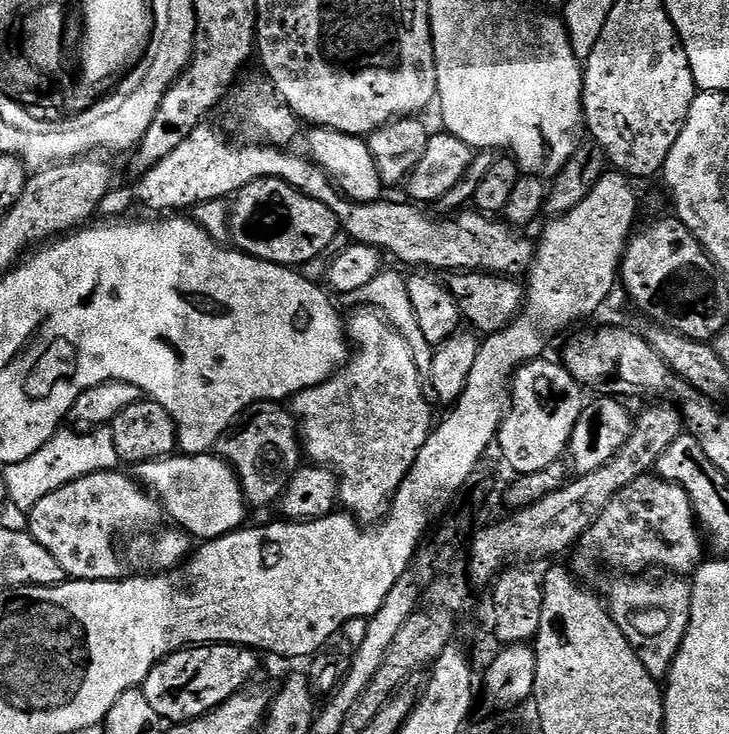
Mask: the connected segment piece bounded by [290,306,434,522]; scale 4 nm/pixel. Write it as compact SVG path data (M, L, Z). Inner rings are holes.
M371 307L372 308L356 308L352 312L352 317L350 315L347 317L346 332L350 337L351 343L354 345L354 351L349 355L348 363L345 364L343 368L336 371L333 376L329 376L326 382L322 382L318 386L307 388L306 390L296 393L290 404L291 411L298 421L302 448L306 453L307 459L309 456L309 461L311 461L312 464L323 464L338 473L338 479L340 481L339 503L341 505L344 503L345 506L343 505L343 507L361 522L379 522L387 517L393 496L395 496L396 491L400 489L401 482L408 477L408 472L414 466L414 462L418 458L418 454L422 450L426 438L434 427L432 408L428 405L430 396L424 392L425 381L421 379L418 367L415 366L414 353L410 350L410 343L408 343L403 334L388 321L387 315L385 315L379 307Z

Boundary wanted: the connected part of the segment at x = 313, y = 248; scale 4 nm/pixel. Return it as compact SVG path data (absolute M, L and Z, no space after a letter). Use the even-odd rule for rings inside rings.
M278 178L250 182L230 204L231 243L271 264L304 266L300 264L310 263L335 242L336 232L338 236L338 221L329 208Z

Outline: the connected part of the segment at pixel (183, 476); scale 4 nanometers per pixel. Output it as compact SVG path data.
M173 454L163 460L146 460L135 465L134 476L158 497L163 509L189 537L197 541L217 540L245 523L244 490L232 467L215 454L186 456Z

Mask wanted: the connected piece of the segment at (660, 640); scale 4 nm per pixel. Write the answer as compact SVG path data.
M624 574L619 577L608 588L606 604L612 613L614 622L626 634L626 638L636 648L638 658L642 658L642 666L654 674L667 673L676 661L684 635L688 629L688 623L692 617L692 585L684 578L664 578L668 580L644 580L648 578L637 578L632 574Z

